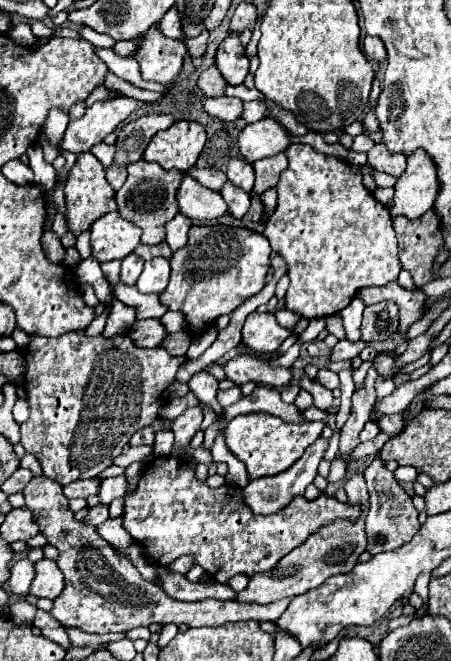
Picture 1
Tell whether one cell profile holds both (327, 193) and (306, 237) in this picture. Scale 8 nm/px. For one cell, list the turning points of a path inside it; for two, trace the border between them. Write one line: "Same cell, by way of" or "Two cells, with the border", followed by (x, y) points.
Same cell, by way of (310, 240)

